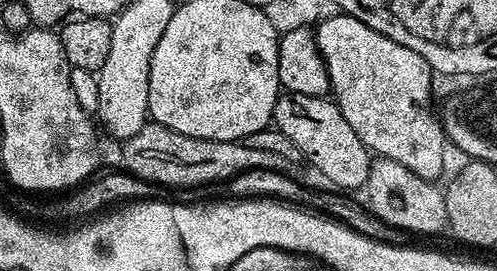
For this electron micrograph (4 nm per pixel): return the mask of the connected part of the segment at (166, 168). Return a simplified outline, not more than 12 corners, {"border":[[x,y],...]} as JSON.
{"border":[[153,123],[121,147],[125,172],[158,185],[282,171],[272,151]]}

